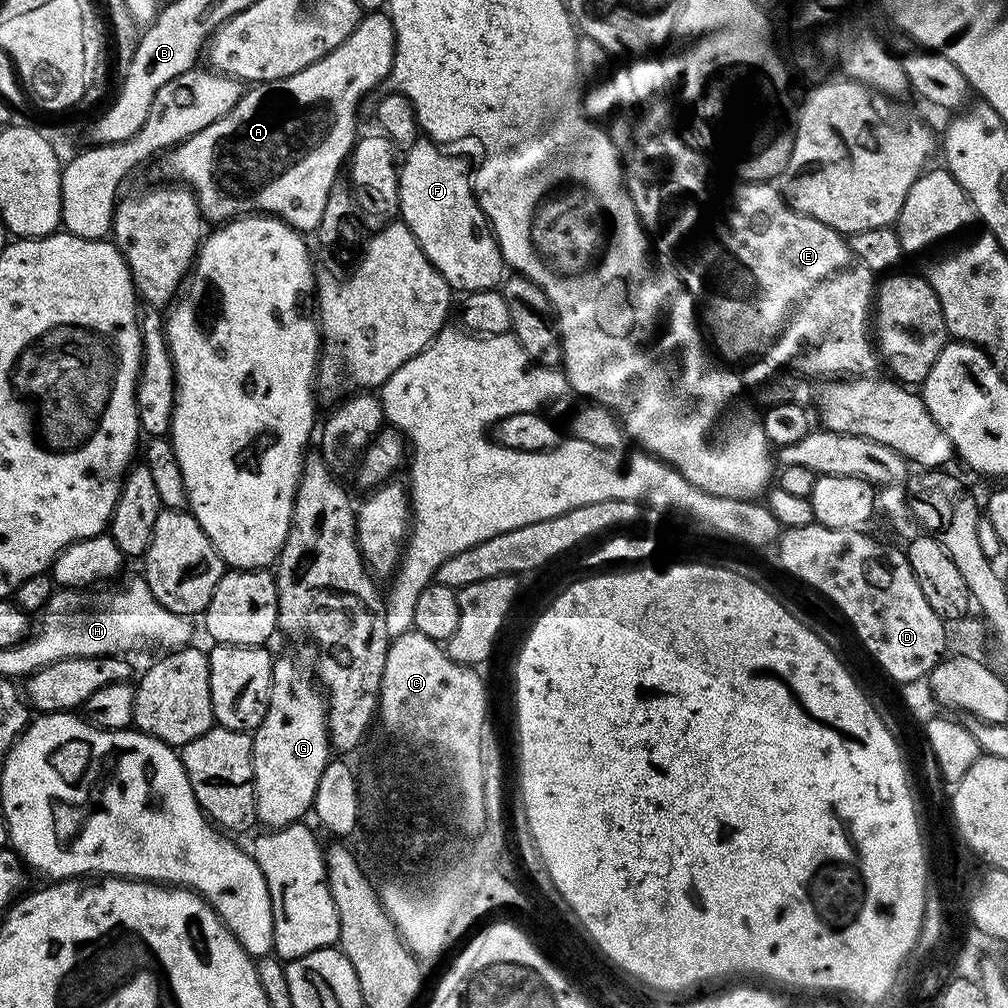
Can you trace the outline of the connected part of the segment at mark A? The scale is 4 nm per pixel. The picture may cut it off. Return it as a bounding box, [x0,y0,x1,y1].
[167,11,396,234]

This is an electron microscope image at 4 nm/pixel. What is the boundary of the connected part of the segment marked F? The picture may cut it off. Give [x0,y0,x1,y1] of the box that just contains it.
[398,138,506,294]

